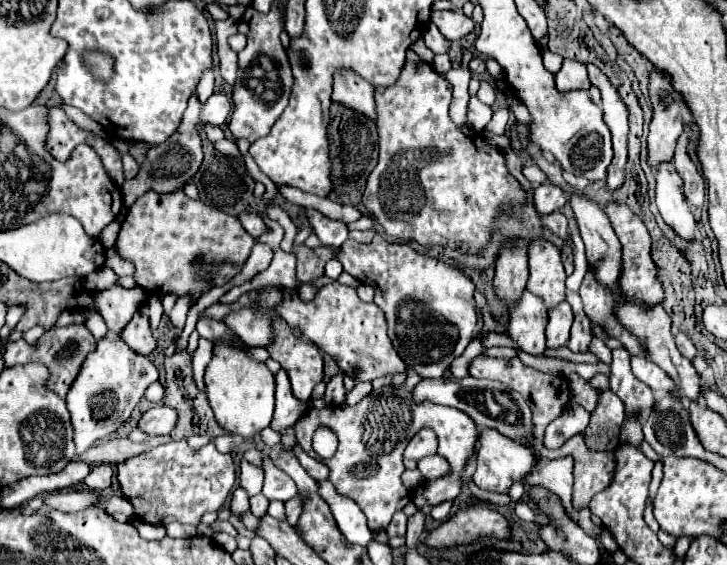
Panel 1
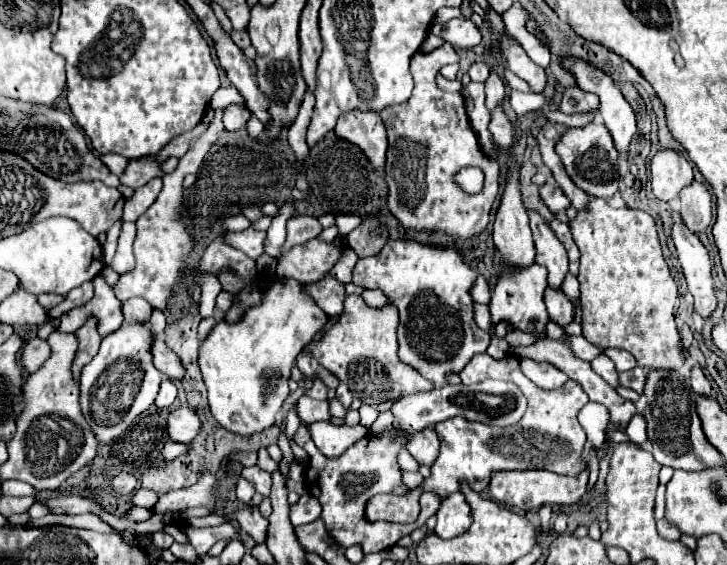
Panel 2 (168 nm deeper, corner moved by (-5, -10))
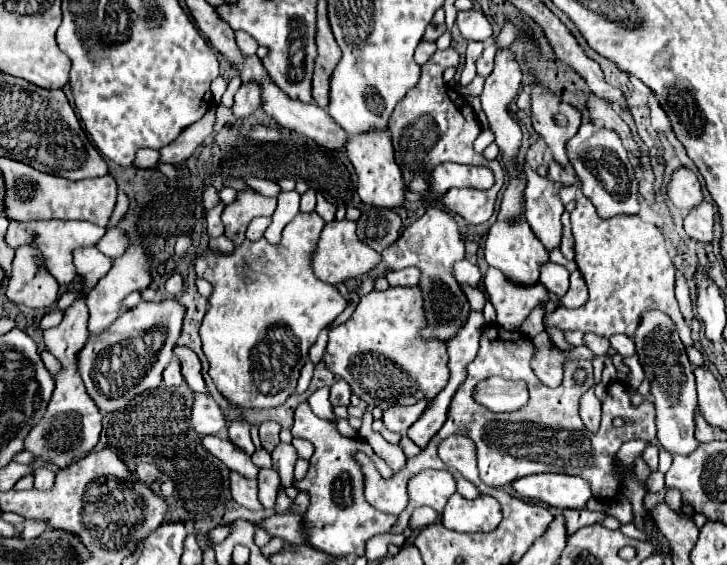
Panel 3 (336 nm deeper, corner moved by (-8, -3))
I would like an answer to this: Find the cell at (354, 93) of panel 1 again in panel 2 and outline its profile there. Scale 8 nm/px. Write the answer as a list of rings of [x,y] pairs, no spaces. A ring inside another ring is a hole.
[[[353,109],[347,115],[339,117],[335,131],[341,139],[347,139],[349,143],[361,147],[363,153],[369,157],[371,165],[377,171],[383,171],[387,135],[385,135],[385,125],[377,111]]]

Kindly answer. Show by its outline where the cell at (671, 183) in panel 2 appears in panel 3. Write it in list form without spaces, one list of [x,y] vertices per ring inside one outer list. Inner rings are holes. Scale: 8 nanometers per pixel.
[[[680,168],[672,174],[672,180],[668,184],[668,198],[684,210],[692,210],[696,208],[704,196],[702,196],[702,188],[700,182],[696,178],[694,172],[690,172],[688,168]]]

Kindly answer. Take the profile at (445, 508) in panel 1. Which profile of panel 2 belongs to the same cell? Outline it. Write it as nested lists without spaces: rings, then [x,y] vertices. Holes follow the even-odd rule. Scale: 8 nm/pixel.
[[[461,493],[449,495],[441,501],[441,507],[437,511],[437,525],[435,533],[441,539],[451,539],[461,535],[471,525],[471,511]]]

